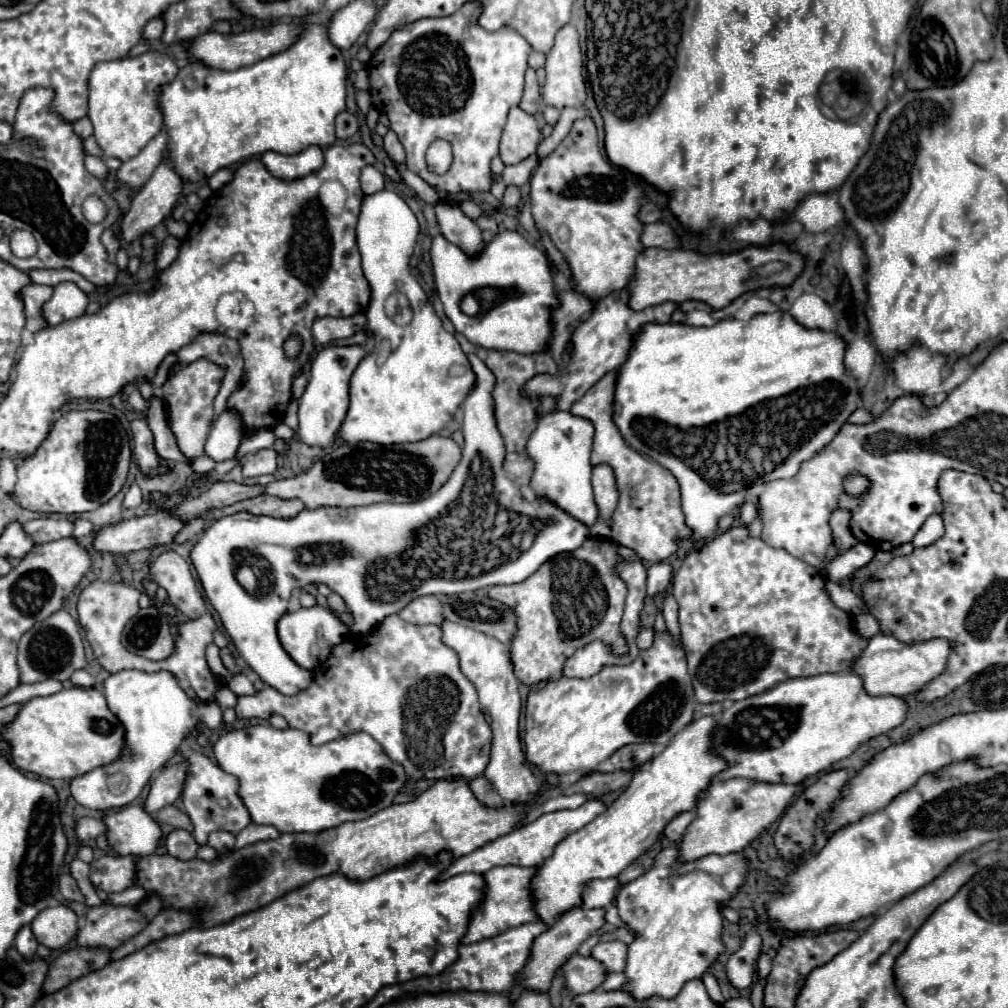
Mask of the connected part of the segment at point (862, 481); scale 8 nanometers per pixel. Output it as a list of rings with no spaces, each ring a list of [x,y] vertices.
[[[859,471],[849,473],[849,475],[845,477],[845,481],[843,481],[843,491],[845,491],[847,495],[851,495],[851,497],[865,495],[865,493],[869,491],[869,487],[871,487],[871,481],[869,481],[863,473],[859,473]]]

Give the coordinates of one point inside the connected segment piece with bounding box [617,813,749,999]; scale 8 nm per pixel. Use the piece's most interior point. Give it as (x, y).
(675, 906)

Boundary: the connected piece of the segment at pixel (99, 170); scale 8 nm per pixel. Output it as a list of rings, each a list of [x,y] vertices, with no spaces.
[[[87,155],[85,157],[85,167],[87,167],[87,171],[91,171],[91,175],[95,175],[97,179],[105,179],[107,177],[107,167],[105,167],[105,163],[101,161],[101,159],[97,159],[97,157],[91,157],[91,155]]]

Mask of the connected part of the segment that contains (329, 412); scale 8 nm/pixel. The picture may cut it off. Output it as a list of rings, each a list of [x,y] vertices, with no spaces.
[[[325,347],[317,353],[311,365],[311,379],[299,401],[299,439],[309,447],[327,449],[335,443],[337,431],[349,409],[349,379],[365,357],[361,347]]]

